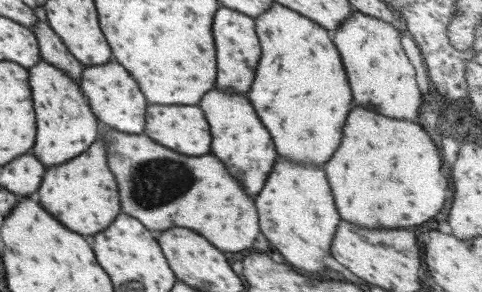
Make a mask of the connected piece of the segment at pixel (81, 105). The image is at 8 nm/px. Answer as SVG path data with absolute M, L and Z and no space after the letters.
M39 59L27 71L37 127L35 143L29 152L35 155L35 159L42 163L44 169L67 163L75 155L82 154L97 139L99 121L91 113L80 85L73 82L63 69L51 65L51 63L45 63L45 59Z

